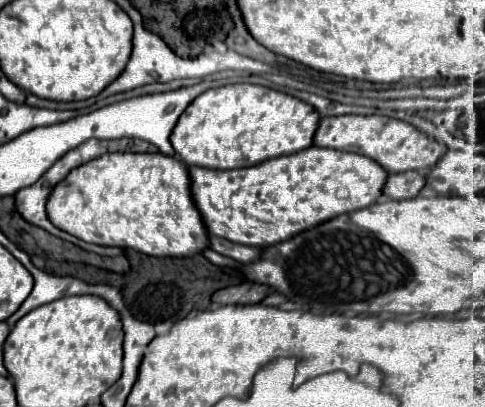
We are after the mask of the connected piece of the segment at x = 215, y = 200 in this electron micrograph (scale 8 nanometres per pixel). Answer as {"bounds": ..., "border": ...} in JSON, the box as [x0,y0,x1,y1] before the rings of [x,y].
{"bounds":[189,146,387,248],"border":[[[309,146],[301,152],[277,156],[257,166],[237,170],[211,170],[189,166],[191,198],[195,202],[195,208],[201,212],[201,220],[207,232],[211,236],[257,248],[289,240],[299,232],[327,222],[339,214],[375,204],[381,196],[381,186],[385,184],[387,176],[387,170],[381,170],[381,166],[377,166],[377,162],[369,162],[369,158],[361,158],[359,154],[341,154],[341,150],[321,150],[317,146]]]}

